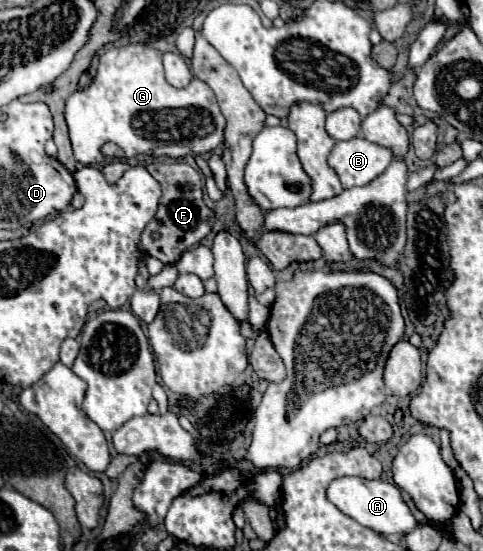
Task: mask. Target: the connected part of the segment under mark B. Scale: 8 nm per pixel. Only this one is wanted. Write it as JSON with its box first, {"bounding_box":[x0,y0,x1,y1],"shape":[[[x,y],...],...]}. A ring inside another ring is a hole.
{"bounding_box":[328,137,392,189],"shape":[[[352,137],[334,145],[328,163],[338,173],[342,187],[348,189],[374,181],[388,169],[392,159],[392,149],[366,141],[364,137]]]}

